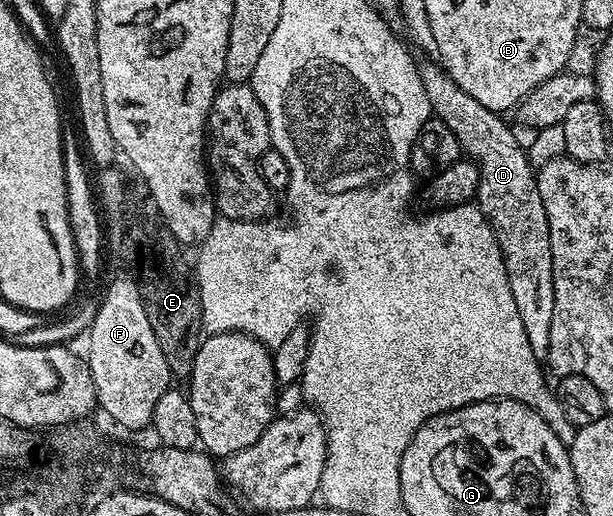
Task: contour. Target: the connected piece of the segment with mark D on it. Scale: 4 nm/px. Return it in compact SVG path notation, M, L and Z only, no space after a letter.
M422 61L419 69L430 111L455 132L455 140L459 140L464 157L479 168L475 204L497 237L507 280L511 284L511 297L515 299L523 332L527 332L531 352L535 352L538 360L548 359L551 319L555 317L555 280L547 212L539 196L535 167L529 161L526 147L521 147L520 140L498 111L483 108L475 96L467 96L467 92L463 92L436 61Z

